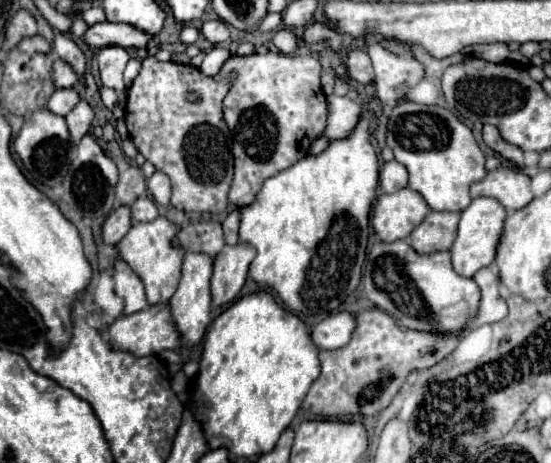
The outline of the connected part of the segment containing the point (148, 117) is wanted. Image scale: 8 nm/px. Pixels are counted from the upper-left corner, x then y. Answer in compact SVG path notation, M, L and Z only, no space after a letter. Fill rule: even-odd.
M146 57L142 61L142 69L128 89L128 103L124 109L124 119L130 131L130 139L136 149L150 161L158 171L166 173L172 181L172 207L180 211L202 211L202 213L224 213L228 207L228 191L234 175L232 161L232 135L228 125L222 119L222 99L230 89L230 81L234 75L226 79L212 79L204 75L200 69L182 63L162 63L156 57ZM194 93L196 101L190 101L188 95Z

